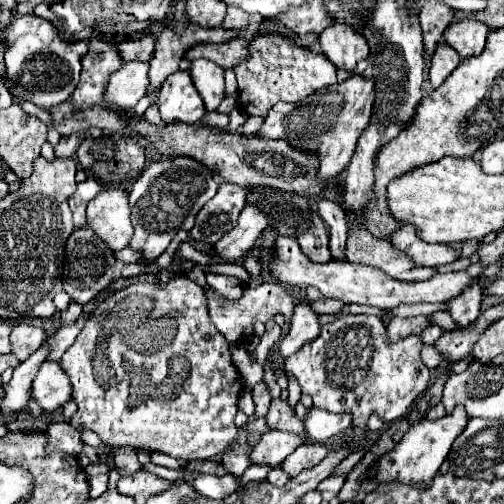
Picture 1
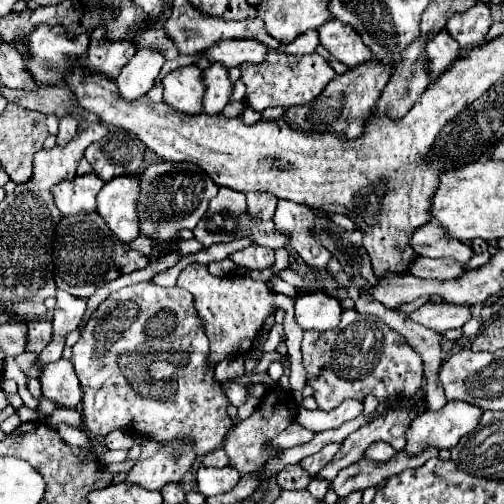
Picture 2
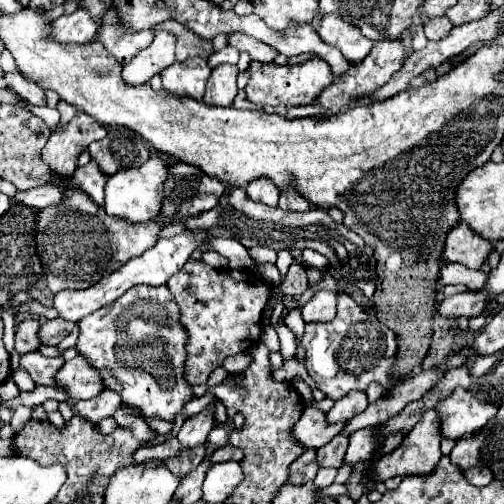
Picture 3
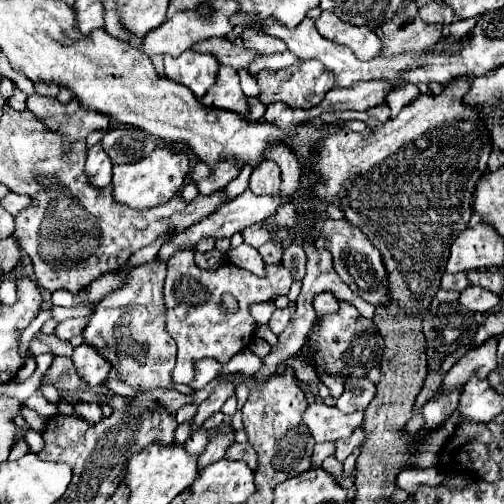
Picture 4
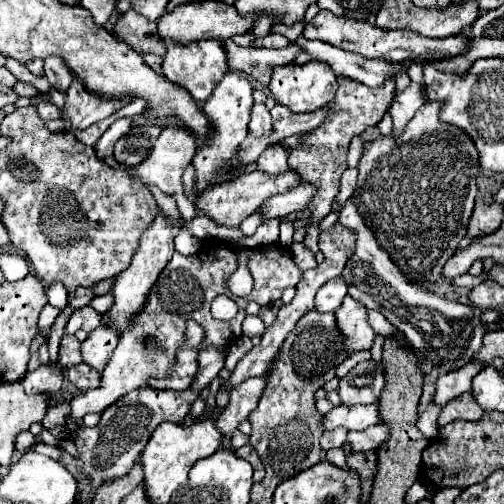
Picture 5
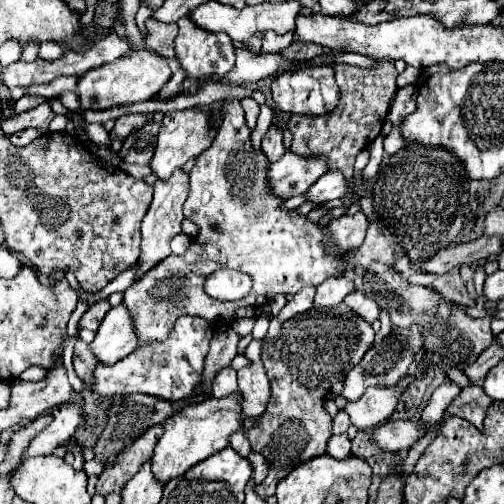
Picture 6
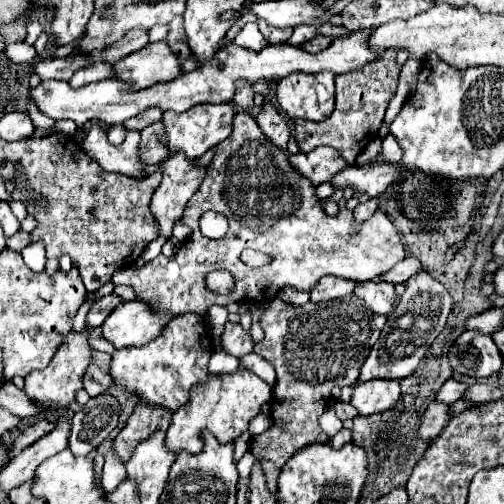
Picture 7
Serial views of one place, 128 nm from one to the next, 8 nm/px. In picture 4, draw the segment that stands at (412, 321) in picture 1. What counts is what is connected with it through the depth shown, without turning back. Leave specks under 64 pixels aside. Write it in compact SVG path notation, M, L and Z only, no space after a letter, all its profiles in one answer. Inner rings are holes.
M468 286L460 298L458 298L460 306L470 310L470 312L490 312L498 306L500 302L500 296L494 294L494 292L488 292L488 290L482 290L482 288L476 288L476 286Z

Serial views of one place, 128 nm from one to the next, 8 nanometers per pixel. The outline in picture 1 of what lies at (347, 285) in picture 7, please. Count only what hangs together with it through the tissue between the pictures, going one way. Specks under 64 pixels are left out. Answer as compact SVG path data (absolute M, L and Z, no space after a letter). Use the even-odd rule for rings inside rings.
M300 302L294 308L294 318L290 324L290 330L284 334L284 338L278 344L278 352L282 358L288 358L296 354L304 344L312 342L320 334L318 314L314 314L308 308L308 302Z

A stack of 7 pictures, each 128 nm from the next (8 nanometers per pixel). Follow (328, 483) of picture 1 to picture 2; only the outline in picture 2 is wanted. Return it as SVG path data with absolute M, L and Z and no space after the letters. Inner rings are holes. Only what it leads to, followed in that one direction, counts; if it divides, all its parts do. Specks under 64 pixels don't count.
M428 448L428 452L422 452L420 456L408 456L408 454L404 454L404 450L400 450L400 452L396 452L396 458L392 458L390 462L358 460L356 464L340 470L340 474L330 482L330 488L338 496L348 496L354 490L364 490L364 488L376 486L376 484L388 480L390 476L400 474L406 468L418 468L432 456L438 456L438 450Z

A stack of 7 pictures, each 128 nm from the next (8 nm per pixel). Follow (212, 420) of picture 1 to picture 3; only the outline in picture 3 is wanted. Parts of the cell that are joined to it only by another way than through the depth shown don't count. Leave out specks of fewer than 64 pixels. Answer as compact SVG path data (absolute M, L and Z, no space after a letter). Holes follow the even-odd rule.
M132 286L114 304L98 308L80 324L76 350L100 374L104 390L116 392L122 402L138 410L144 418L174 420L184 404L194 398L192 386L184 378L188 332L180 322L180 308L166 286ZM152 364L162 364L170 372L166 378L154 374Z

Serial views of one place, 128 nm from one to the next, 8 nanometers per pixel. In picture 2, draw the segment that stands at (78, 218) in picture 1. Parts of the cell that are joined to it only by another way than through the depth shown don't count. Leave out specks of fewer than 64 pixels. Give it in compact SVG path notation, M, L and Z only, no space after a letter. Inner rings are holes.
M88 172L84 176L76 176L72 182L56 184L52 190L60 212L64 216L72 216L80 212L96 212L96 194L102 186L104 182L94 172Z

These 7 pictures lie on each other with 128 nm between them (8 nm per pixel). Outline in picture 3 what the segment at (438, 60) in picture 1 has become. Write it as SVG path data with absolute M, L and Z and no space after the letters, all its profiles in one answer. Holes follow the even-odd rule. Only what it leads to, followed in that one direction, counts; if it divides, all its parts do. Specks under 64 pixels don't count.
M446 16L440 18L440 20L430 20L430 22L424 26L424 34L426 34L426 38L428 38L430 42L442 40L450 30L452 30L452 22L450 22Z

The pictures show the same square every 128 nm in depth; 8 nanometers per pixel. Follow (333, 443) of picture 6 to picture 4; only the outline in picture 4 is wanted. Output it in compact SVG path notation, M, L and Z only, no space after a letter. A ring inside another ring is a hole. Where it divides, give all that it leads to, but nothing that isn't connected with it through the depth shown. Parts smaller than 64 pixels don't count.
M328 456L328 458L324 460L322 470L324 470L324 472L328 472L330 476L334 476L334 478L340 478L340 476L342 476L342 464L340 464L334 456Z

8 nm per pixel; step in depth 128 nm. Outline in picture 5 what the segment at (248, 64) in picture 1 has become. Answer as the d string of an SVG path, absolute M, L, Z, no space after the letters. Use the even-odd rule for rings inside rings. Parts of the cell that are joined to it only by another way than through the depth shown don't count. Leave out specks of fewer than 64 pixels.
M310 60L302 66L296 64L288 64L288 66L276 66L272 68L272 80L268 84L272 96L276 98L278 104L286 104L292 112L314 112L322 106L326 106L328 102L332 102L334 94L336 94L336 74L332 72L332 68L328 68L328 64L320 64L316 60Z

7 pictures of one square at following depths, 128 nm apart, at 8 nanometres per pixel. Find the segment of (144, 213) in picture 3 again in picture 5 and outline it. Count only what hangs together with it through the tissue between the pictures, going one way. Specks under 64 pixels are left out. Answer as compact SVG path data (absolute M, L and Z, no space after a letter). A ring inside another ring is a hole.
M178 126L176 128L164 128L162 134L160 134L160 138L156 140L156 144L152 148L152 154L144 162L140 162L136 166L128 166L128 164L116 162L113 156L106 158L105 162L108 166L112 166L114 170L128 172L128 176L132 180L138 180L146 188L150 188L150 184L158 186L164 194L175 198L182 218L184 220L192 220L192 218L197 216L197 211L193 201L184 194L182 175L184 170L186 170L186 166L192 162L192 158L196 154L196 144L194 142L196 142L194 134L190 130L186 130L186 128L178 128Z

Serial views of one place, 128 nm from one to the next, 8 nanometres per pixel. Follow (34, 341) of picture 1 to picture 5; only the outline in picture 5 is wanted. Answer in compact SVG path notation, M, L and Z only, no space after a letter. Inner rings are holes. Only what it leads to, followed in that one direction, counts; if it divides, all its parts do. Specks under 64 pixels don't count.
M84 306L72 314L72 318L66 324L66 332L76 334L76 330L80 330L80 328L86 332L92 332L98 326L100 326L100 314L96 310L92 310L90 306Z

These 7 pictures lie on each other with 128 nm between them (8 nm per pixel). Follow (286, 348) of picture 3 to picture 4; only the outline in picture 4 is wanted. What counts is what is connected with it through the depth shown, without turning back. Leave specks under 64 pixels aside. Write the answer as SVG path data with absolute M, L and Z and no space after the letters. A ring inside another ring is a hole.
M290 302L290 306L288 306L288 308L284 308L284 310L276 310L276 312L272 314L272 318L270 318L268 326L270 326L270 330L272 330L276 336L280 336L280 334L284 332L284 328L288 326L288 322L290 322L290 318L292 318L294 310L296 310L296 304L294 304L294 302Z

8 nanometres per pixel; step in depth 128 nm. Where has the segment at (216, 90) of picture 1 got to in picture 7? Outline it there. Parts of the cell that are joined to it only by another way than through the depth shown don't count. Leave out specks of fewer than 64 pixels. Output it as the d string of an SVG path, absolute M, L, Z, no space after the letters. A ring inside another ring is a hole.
M238 112L234 116L234 124L232 124L232 136L228 136L228 140L220 142L214 146L214 158L206 168L206 176L204 182L200 184L198 192L192 196L192 200L188 202L182 222L188 224L192 228L192 236L182 242L182 246L176 250L174 256L156 256L154 260L146 262L144 268L140 270L120 270L114 274L112 282L114 284L128 284L134 288L136 300L144 302L154 314L172 320L174 316L186 314L186 312L194 312L200 316L206 316L210 306L220 304L220 306L228 306L230 302L268 302L272 298L278 296L280 290L284 290L286 286L296 288L300 292L310 292L316 282L322 276L340 276L346 280L356 280L356 282L364 282L364 280L378 280L378 276L382 276L384 272L388 272L396 262L404 260L406 250L404 244L400 244L400 234L396 232L396 226L388 220L388 216L382 210L376 210L372 218L368 218L362 226L362 230L352 236L350 234L350 224L352 224L352 212L342 208L338 216L330 218L318 204L318 198L314 196L314 186L308 184L308 180L304 180L302 176L296 176L296 172L292 172L292 168L288 168L288 154L278 150L258 128L256 120L248 114L248 112ZM214 210L220 212L228 218L228 232L224 238L220 240L210 240L206 236L202 236L200 228L198 228L198 220L204 212ZM252 248L264 254L272 256L272 262L262 266L262 268L250 268L240 260L242 250ZM212 270L228 270L232 272L232 276L236 278L236 288L232 294L228 296L218 296L212 294L204 288L204 274L212 272Z

